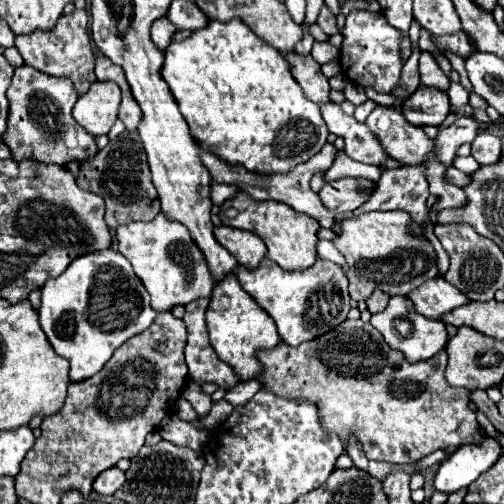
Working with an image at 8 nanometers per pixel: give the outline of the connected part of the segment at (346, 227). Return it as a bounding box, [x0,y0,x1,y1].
[334,211,438,301]

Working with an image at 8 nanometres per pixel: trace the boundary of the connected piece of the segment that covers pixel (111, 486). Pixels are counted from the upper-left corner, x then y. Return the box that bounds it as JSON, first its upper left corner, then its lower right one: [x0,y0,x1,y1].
[92,467,126,495]

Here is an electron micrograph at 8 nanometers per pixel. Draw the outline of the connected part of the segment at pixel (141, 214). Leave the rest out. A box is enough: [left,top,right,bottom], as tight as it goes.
[76,131,160,229]

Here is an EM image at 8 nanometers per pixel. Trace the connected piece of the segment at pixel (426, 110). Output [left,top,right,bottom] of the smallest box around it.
[402,85,450,127]

